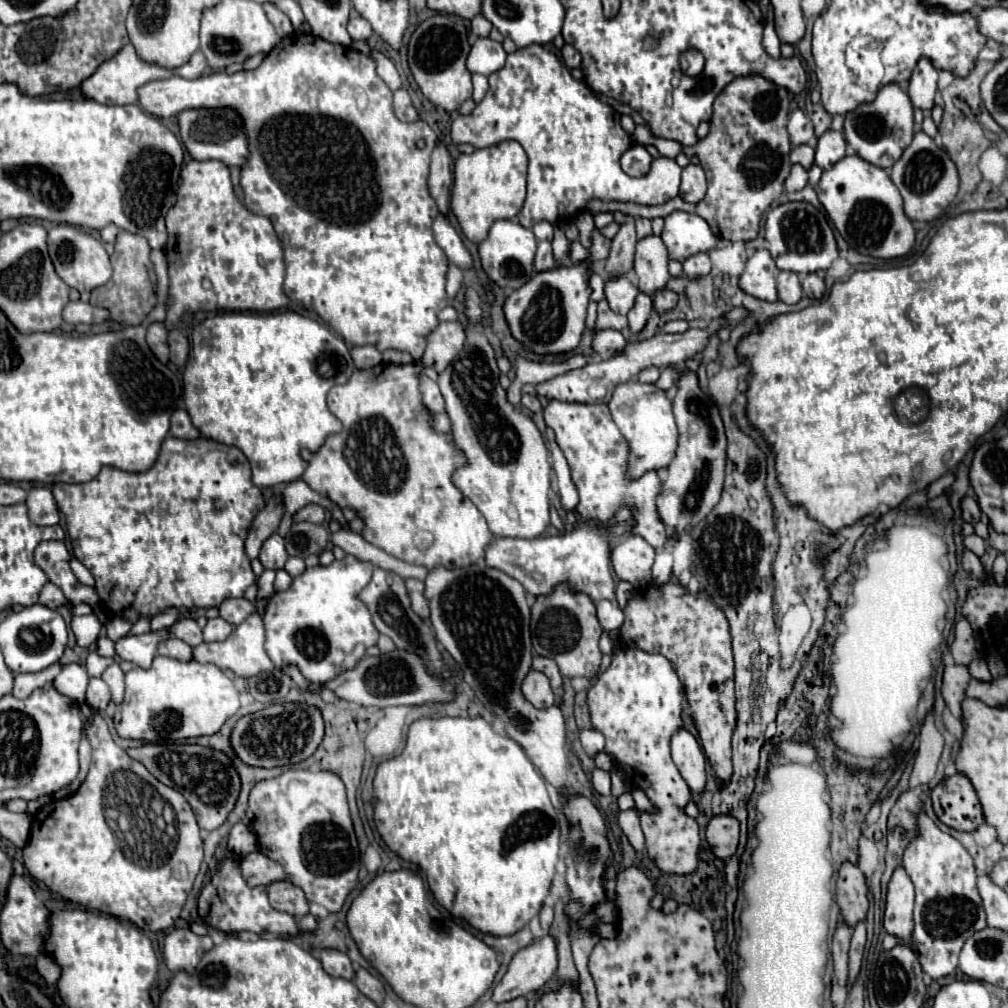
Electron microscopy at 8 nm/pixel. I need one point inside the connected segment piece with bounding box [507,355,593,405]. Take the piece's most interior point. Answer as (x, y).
(528, 371)

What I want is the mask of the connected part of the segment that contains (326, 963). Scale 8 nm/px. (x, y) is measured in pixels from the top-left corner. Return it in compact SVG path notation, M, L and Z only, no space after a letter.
M323 949L319 961L321 961L323 969L325 969L331 977L353 979L353 975L355 975L349 957L347 957L345 953L341 953L341 951L335 951L335 949Z

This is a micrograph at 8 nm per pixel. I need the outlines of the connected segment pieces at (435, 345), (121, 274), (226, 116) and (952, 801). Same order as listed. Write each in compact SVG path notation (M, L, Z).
M459 321L439 323L439 327L427 339L427 349L421 361L425 365L431 365L437 373L441 373L463 349L463 343L465 343L465 327Z
M119 231L115 253L111 255L113 275L107 285L91 291L91 305L109 309L113 321L125 325L141 325L141 321L149 315L149 311L155 307L157 301L157 279L155 279L153 265L149 261L149 253L151 247L147 239L143 239L141 235L133 235L129 231Z
M189 109L179 113L181 141L193 159L217 159L227 167L243 165L247 161L247 137L241 117L233 109Z
M963 773L945 777L931 791L933 809L941 823L957 831L975 831L985 819L971 781Z

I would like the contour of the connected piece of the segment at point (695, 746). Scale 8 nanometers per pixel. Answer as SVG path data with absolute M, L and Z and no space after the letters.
M683 729L671 739L671 755L691 791L703 793L707 783L707 759L699 741Z

